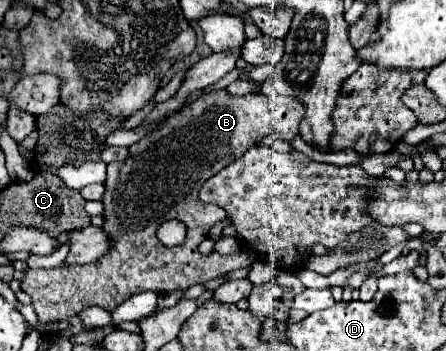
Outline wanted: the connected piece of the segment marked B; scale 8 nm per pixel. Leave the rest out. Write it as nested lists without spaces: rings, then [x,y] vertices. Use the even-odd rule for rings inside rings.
[[[211,91],[201,95],[197,101],[185,105],[179,113],[167,117],[161,127],[151,129],[143,139],[129,147],[129,155],[123,161],[115,161],[107,165],[105,193],[103,193],[103,233],[109,237],[109,251],[99,257],[99,261],[85,265],[61,265],[43,273],[43,269],[27,269],[21,279],[21,291],[31,295],[31,305],[37,313],[37,321],[41,325],[57,323],[67,317],[79,315],[83,309],[97,305],[105,311],[113,311],[123,301],[127,301],[133,293],[141,291],[177,291],[187,289],[197,283],[207,283],[219,275],[225,275],[233,270],[249,267],[252,262],[248,256],[239,251],[232,255],[214,253],[212,257],[199,252],[198,246],[203,237],[207,237],[209,229],[223,221],[227,213],[223,213],[217,205],[207,205],[199,201],[199,189],[207,177],[213,177],[221,167],[227,167],[231,161],[241,157],[249,147],[259,145],[263,137],[275,135],[279,139],[291,141],[299,133],[299,121],[303,119],[305,107],[293,97],[267,97],[265,93],[249,93],[243,97],[233,97],[227,91]],[[177,219],[187,227],[187,237],[177,247],[165,247],[155,231],[163,221]]]

